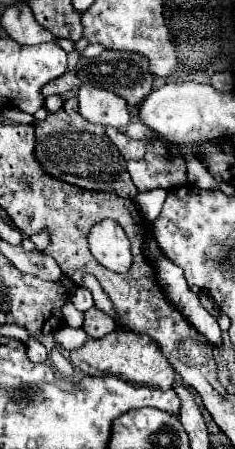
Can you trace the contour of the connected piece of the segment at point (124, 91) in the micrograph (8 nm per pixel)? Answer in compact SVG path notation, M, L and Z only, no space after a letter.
M106 49L102 51L98 57L94 59L86 59L80 57L76 69L66 71L62 77L50 81L44 89L46 97L48 95L62 95L66 91L72 89L80 89L82 85L94 85L94 87L102 87L108 91L118 93L120 97L126 99L126 103L130 107L138 107L154 89L154 75L148 69L148 59L142 53L132 53L132 51L114 51L114 49Z

